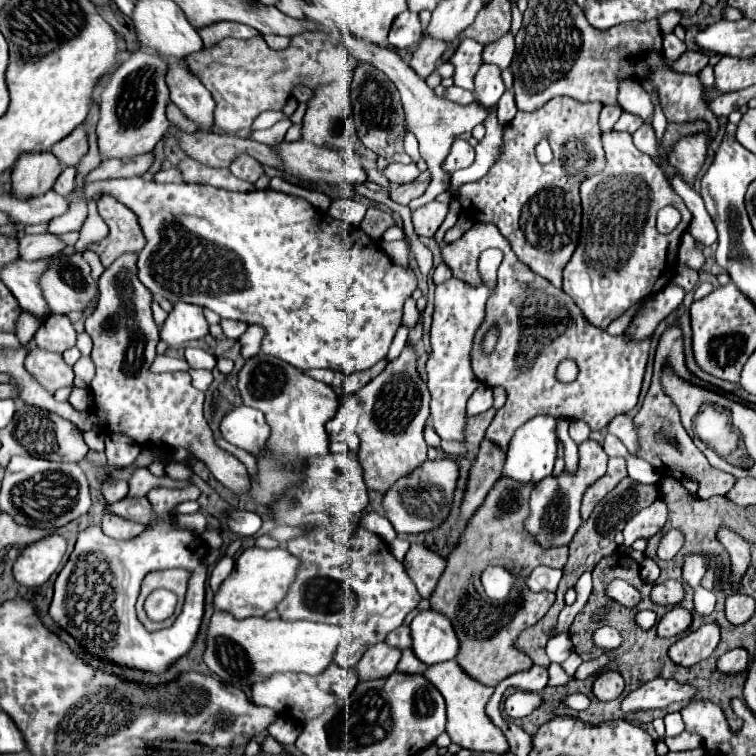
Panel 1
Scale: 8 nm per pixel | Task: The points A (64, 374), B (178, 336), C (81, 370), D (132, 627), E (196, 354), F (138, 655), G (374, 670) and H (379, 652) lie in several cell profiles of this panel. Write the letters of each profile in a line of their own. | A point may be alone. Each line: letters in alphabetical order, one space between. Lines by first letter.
A
B
C
D F
E
G H

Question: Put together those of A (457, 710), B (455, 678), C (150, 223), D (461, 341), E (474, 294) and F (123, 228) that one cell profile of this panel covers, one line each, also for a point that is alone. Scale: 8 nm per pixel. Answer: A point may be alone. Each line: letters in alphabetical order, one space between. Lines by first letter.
A B
C
D E
F

